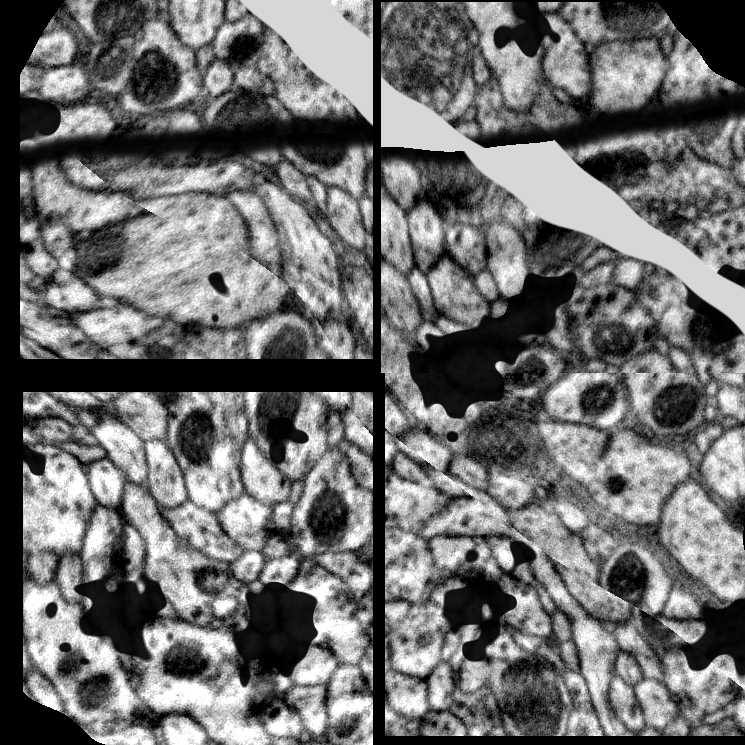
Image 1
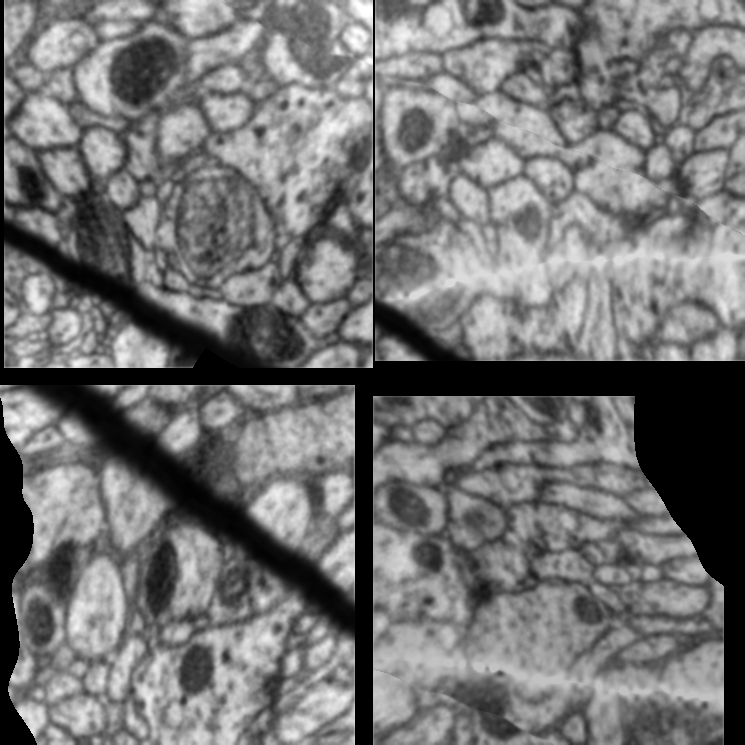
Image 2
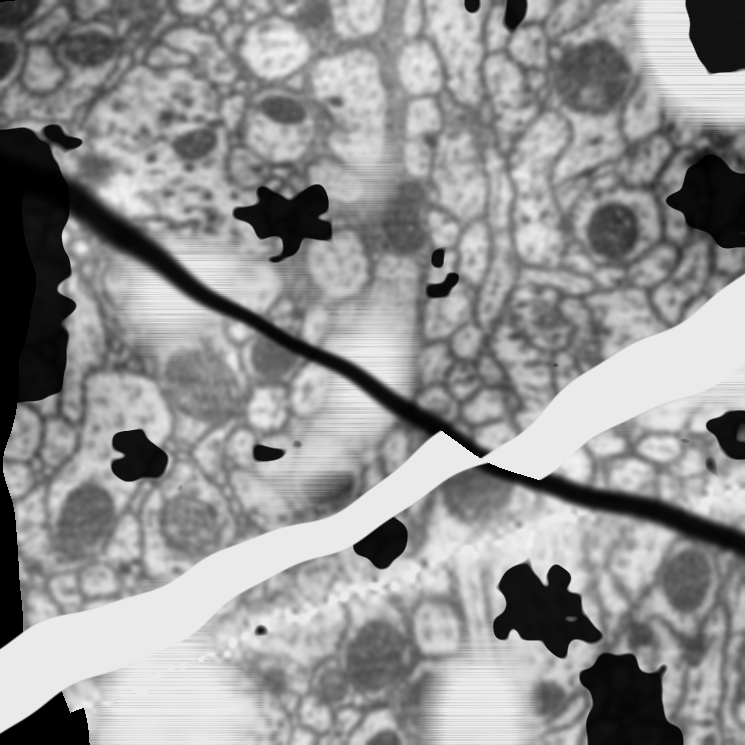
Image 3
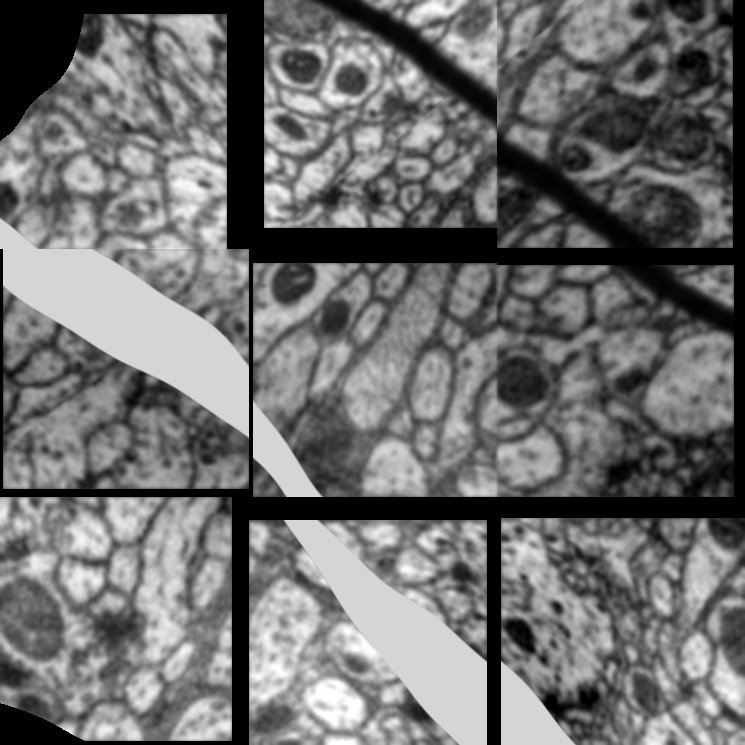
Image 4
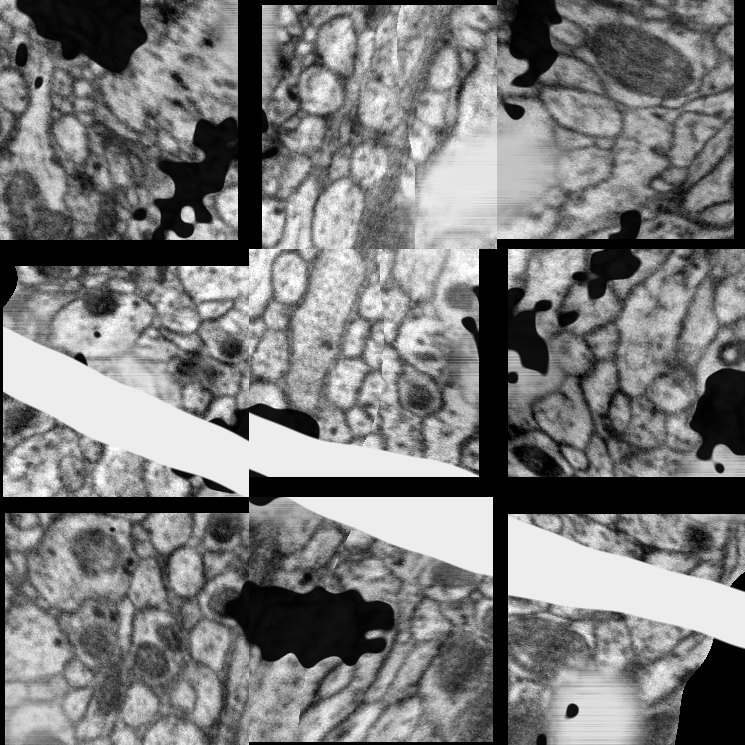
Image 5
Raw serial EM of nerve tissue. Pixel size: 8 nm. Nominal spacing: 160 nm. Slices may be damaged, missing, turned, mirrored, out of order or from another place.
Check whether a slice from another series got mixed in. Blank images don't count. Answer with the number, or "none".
none

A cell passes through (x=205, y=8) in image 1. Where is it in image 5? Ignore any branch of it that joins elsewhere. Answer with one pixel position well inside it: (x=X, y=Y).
(x=41, y=738)

